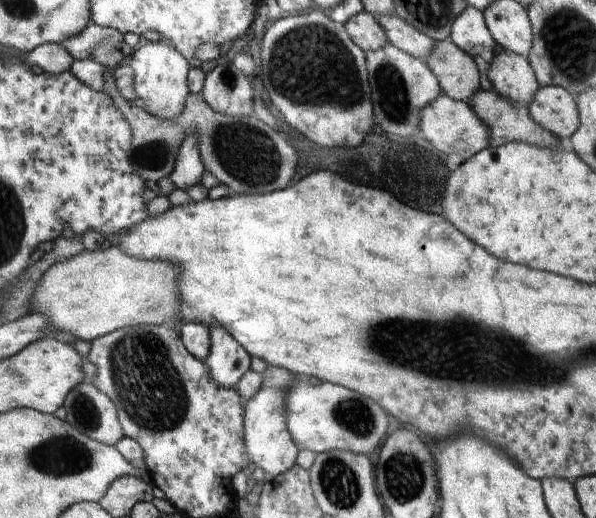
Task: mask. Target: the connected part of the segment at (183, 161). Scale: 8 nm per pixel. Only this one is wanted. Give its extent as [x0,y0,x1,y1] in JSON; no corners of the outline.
[171,135,205,190]

